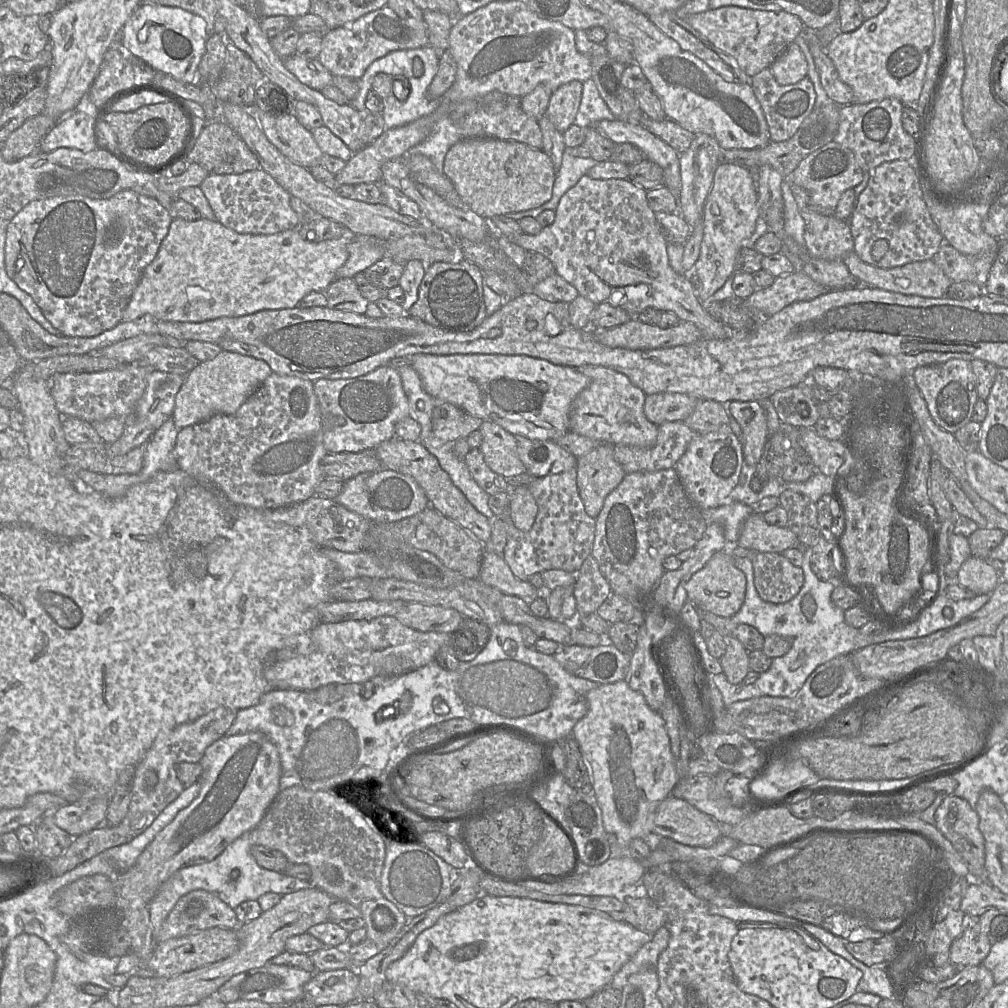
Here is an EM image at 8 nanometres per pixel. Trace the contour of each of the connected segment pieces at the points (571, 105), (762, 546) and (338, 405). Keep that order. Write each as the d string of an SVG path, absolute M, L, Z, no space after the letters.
M574 80L560 86L550 95L546 116L561 133L572 124L580 122L579 105L582 87L582 82Z
M756 513L751 514L744 522L737 544L764 553L782 553L801 545L789 527L771 525L764 520L763 515Z
M387 365L351 379L314 382L324 423L323 445L328 453L362 452L395 437L395 426L409 417L409 402L397 369Z

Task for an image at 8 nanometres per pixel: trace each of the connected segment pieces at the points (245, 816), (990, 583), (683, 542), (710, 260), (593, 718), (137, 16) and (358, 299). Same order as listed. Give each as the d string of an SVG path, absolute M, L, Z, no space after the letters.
M247 732L247 733L231 735L231 736L225 735L221 737L220 739L218 739L217 741L215 741L214 743L212 743L205 750L200 760L200 764L202 765L203 771L198 780L200 782L200 790L199 790L198 795L189 804L189 806L181 810L167 826L165 826L158 834L156 834L154 839L146 846L146 848L137 858L136 862L130 868L114 876L115 877L115 892L116 892L116 909L119 911L120 914L122 914L122 910L125 910L125 909L138 909L138 908L148 906L151 900L154 898L160 886L173 873L185 867L210 862L211 860L219 856L225 850L225 848L234 840L236 840L243 834L255 829L260 823L260 821L262 820L262 818L264 817L265 813L267 812L268 808L270 807L275 797L280 792L279 782L280 782L280 777L281 777L281 763L280 763L279 752L275 744L262 733Z
M971 556L961 565L957 582L976 595L991 594L998 585L998 572L992 560Z
M675 467L656 472L633 472L626 474L621 483L605 498L596 518L591 554L598 562L612 592L630 599L641 611L665 572L663 560L668 556L677 556L682 551L694 548L703 537L706 527L701 509L685 492Z
M719 164L715 170L711 189L704 203L702 213L703 239L699 257L694 265L696 274L702 284L702 290L698 296L701 303L711 301L714 293L725 284L729 276L735 273L736 256L742 248L742 242L754 232L759 215L757 171L753 173L750 169L735 164Z
M625 680L599 685L589 691L587 695L588 711L574 726L571 735L577 741L587 762L591 777L593 792L602 811L603 825L608 834L614 834L622 847L627 847L634 838L650 838L653 834L653 821L659 804L671 795L673 788L679 782L679 775L674 764L671 752L670 739L666 731L665 722L659 712L652 710L647 704L644 696L631 689Z
M140 3L123 26L123 46L154 70L174 79L199 84L198 66L206 50L205 20L179 7Z
M353 278L335 279L325 291L331 309L365 314L369 301L363 297Z

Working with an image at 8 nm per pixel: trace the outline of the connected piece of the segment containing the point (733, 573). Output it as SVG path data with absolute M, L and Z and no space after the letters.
M729 549L714 554L705 566L686 583L688 601L699 611L706 611L720 617L730 617L741 608L746 593L746 576L733 562Z

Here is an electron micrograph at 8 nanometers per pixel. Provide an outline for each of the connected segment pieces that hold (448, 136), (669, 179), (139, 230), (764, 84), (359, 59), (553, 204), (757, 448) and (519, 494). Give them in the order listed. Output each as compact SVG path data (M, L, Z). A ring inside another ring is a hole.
M449 117L442 118L432 128L428 137L421 143L410 148L407 155L422 154L435 165L437 171L444 174L444 159L451 146L467 139L461 132L461 127Z
M619 119L601 120L591 126L604 134L616 145L630 143L645 156L661 167L664 185L677 201L677 212L681 191L679 154L659 137L648 131L642 124L632 124Z
M123 190L109 199L91 199L81 195L66 195L34 200L23 207L7 224L4 259L6 272L21 290L32 297L45 318L62 336L94 337L112 329L121 321L123 312L144 269L153 261L160 244L167 236L172 219L169 211L156 199L131 190Z
M765 68L751 77L750 85L767 122L770 142L783 142L790 139L814 109L816 93L808 77L796 84L780 85L774 78L771 69Z
M388 5L369 12L347 26L323 33L317 59L332 75L359 80L369 65L395 50L415 49L429 45L425 21L400 18Z
M566 147L561 166L555 175L550 200L534 209L541 208L541 213L545 210L555 211L565 192L573 187L583 175L587 175L588 170L596 164L597 162L591 157L579 158L572 156Z
M731 401L726 407L742 429L744 462L756 466L769 438L766 416L759 401Z
M528 486L510 489L509 517L519 530L530 531L537 513L538 506Z

